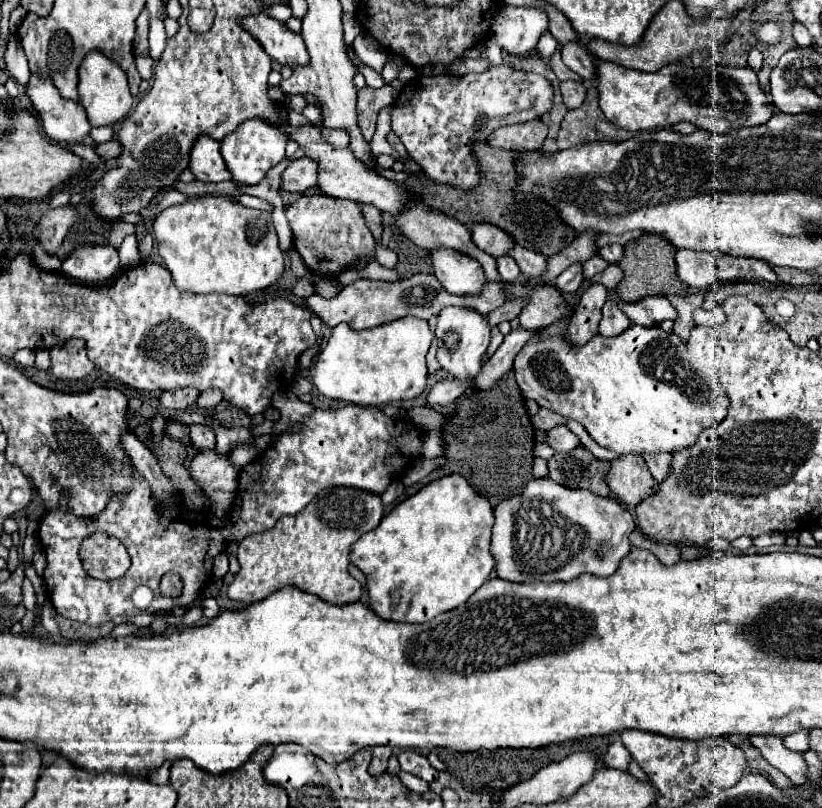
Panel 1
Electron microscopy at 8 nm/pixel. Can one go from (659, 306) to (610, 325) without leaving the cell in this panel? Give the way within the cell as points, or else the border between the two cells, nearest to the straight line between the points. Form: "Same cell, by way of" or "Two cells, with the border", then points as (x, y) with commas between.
Two cells, with the border (615, 298), (617, 306), (625, 313), (625, 316), (627, 316), (629, 320), (632, 320), (632, 325)

